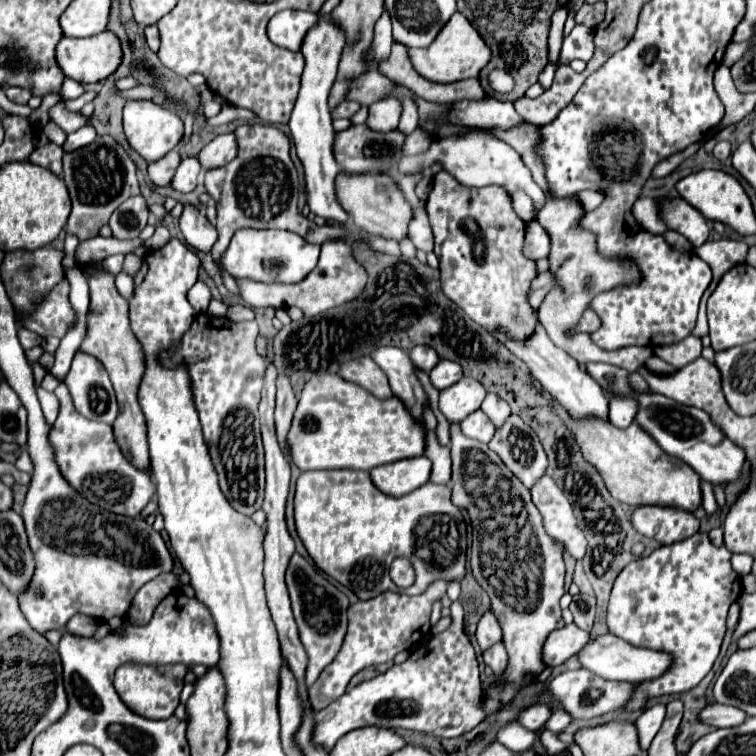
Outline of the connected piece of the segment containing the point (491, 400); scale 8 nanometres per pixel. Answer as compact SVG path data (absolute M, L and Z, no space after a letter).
M487 394L481 410L489 416L489 420L495 424L495 428L499 430L505 422L507 422L507 416L511 416L511 410L509 410L509 404L501 398L497 398L495 394Z

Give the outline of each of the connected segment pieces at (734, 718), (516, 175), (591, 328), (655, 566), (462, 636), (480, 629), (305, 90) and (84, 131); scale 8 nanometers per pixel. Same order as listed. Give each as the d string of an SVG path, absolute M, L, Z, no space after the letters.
M707 704L701 712L699 712L699 720L703 724L715 726L715 728L731 728L737 726L745 720L745 712L739 708L731 708L725 704Z
M465 132L463 136L455 136L455 140L433 140L427 152L409 156L407 160L411 160L417 168L433 166L435 162L439 162L445 172L449 172L455 180L459 180L465 186L479 188L479 186L497 184L503 186L507 192L523 190L533 198L535 210L541 210L545 204L545 192L533 182L531 172L527 170L523 160L509 144L503 144L503 140L495 140L491 132Z
M591 309L585 311L577 326L575 326L577 332L587 332L587 334L595 332L597 328L599 328L599 318L597 318L597 314Z
M697 532L695 536L675 542L671 546L661 546L649 556L633 560L615 580L611 600L609 600L609 610L607 610L607 626L609 632L623 638L625 642L631 642L633 646L641 648L651 648L651 650L665 650L675 656L675 664L657 680L641 682L625 706L625 710L641 710L645 706L647 698L653 696L663 696L663 694L675 694L675 692L685 692L695 688L707 672L713 668L725 632L727 632L727 612L729 606L741 596L743 586L741 586L741 576L731 568L731 552L725 546L715 546L711 544L709 536L705 532Z
M453 602L451 604L451 626L445 632L431 638L431 648L411 654L403 664L393 664L385 674L379 674L367 682L357 684L355 688L345 692L339 700L315 712L315 742L331 750L343 734L355 728L373 726L373 724L389 728L389 730L405 728L405 730L427 732L427 734L441 736L441 738L457 738L473 730L483 720L485 714L479 708L479 700L481 700L481 680L479 680L475 650L473 650L469 636L465 634L463 606L459 602Z
M487 610L481 620L479 620L479 626L477 626L477 642L481 646L481 650L493 646L497 640L501 640L501 628L499 628L499 622L495 620L495 614L491 610Z
M321 16L317 24L307 32L301 44L301 54L305 58L305 70L303 70L303 80L301 80L301 90L297 104L293 108L289 128L291 128L291 138L297 148L297 156L303 164L305 170L305 180L307 180L307 192L309 192L309 208L315 216L321 216L325 220L333 220L337 224L347 224L347 212L339 208L339 202L335 198L333 190L333 180L337 172L341 170L335 164L333 158L333 126L331 126L331 114L329 114L329 92L337 76L337 66L341 60L341 52L345 46L345 32L331 20L331 16Z
M83 126L77 132L73 132L73 134L67 136L67 140L63 144L63 152L73 152L77 148L83 148L83 146L91 144L95 138L97 138L95 128L93 126Z

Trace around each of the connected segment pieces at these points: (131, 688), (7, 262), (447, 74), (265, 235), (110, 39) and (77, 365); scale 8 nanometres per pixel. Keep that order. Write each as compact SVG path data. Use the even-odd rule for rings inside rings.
M127 662L117 668L113 684L121 700L139 716L151 718L151 720L165 720L173 714L173 710L179 706L179 694L183 688L183 676L187 674L187 668L179 664L179 670L173 668L157 668L157 666L145 666Z
M49 246L39 248L35 252L25 252L25 250L7 252L1 264L1 272L13 306L21 308L21 312L31 312L37 306L37 302L45 296L45 292L49 292L63 278L63 270L61 270L63 258L65 258L63 250L49 248Z
M455 12L431 46L409 50L409 60L413 68L431 82L457 82L465 78L477 78L479 70L491 60L491 50L475 32L475 28L471 28L469 20L461 12Z
M243 228L233 236L227 252L223 254L221 264L235 278L251 278L263 282L279 280L283 284L297 284L299 280L303 280L303 276L307 276L317 266L319 250L321 246L309 244L301 236L287 230Z
M101 32L91 38L61 38L57 64L75 82L91 84L105 80L121 64L119 38L113 32Z
M77 352L65 384L73 396L75 408L89 420L113 424L117 418L117 400L107 370L95 356Z

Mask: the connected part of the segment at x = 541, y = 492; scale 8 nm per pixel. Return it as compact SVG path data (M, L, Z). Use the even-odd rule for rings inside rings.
M543 476L533 488L531 488L533 504L539 508L543 516L543 526L547 534L563 546L565 552L569 552L575 560L581 560L585 556L587 540L577 526L577 518L573 514L573 506L563 496L559 486L549 478Z

